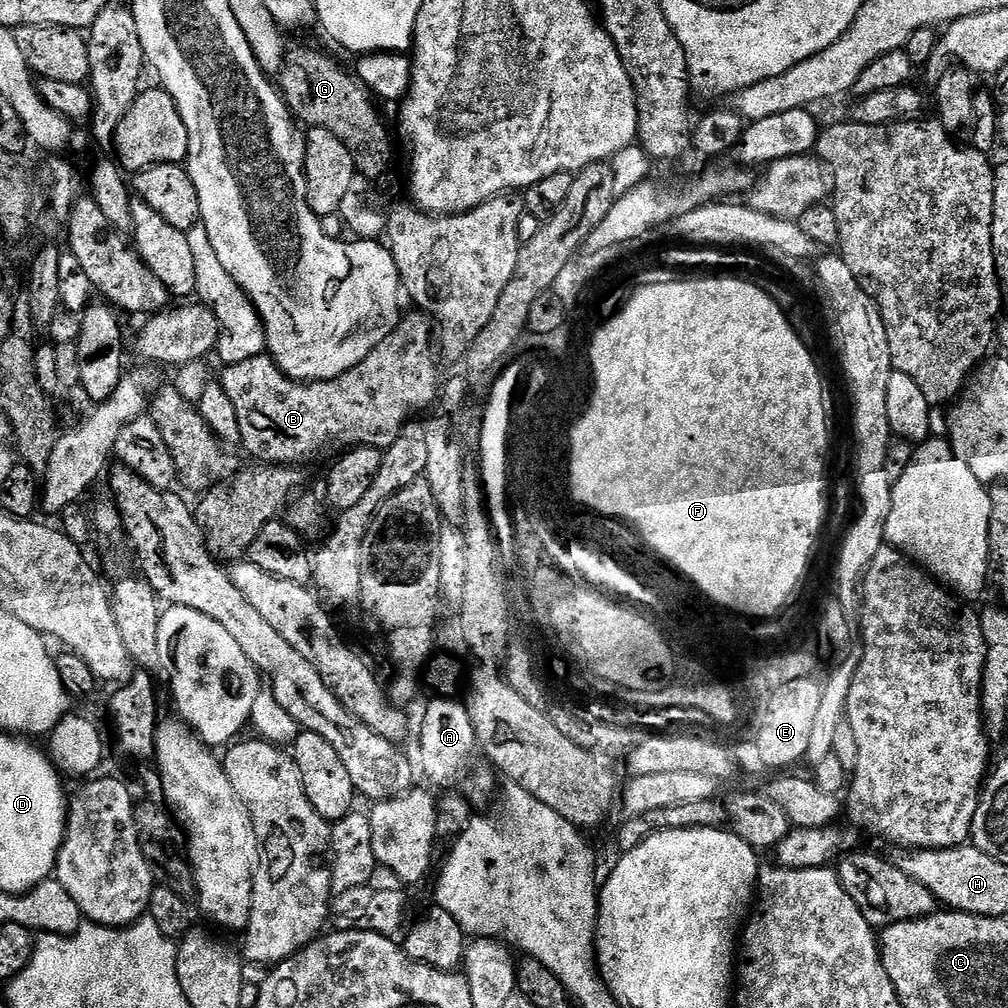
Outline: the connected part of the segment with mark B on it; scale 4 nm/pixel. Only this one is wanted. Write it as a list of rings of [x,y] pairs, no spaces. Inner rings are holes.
[[[416,314],[420,316],[405,315],[401,319],[400,324],[391,336],[387,336],[385,340],[371,352],[365,360],[358,362],[358,366],[354,366],[346,374],[342,374],[333,380],[314,380],[305,382],[302,380],[292,380],[288,375],[278,367],[276,361],[267,354],[258,357],[249,358],[244,362],[227,365],[223,369],[225,371],[218,376],[218,383],[226,390],[226,394],[230,394],[230,400],[234,402],[234,411],[238,414],[238,430],[240,431],[240,444],[252,456],[257,456],[257,461],[266,464],[275,464],[277,466],[304,466],[307,460],[316,460],[323,452],[328,452],[331,448],[340,448],[339,450],[347,450],[365,444],[371,448],[381,450],[388,449],[392,443],[398,438],[400,431],[403,430],[405,424],[413,419],[414,414],[419,408],[428,408],[442,392],[442,379],[440,380],[440,372],[436,369],[436,356],[432,353],[432,344],[434,348],[434,324],[427,315]]]

